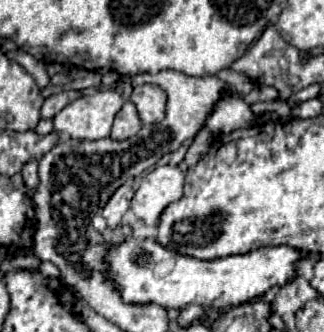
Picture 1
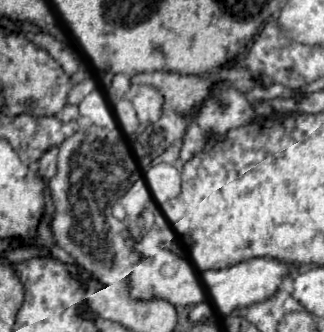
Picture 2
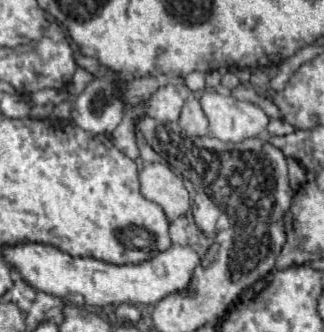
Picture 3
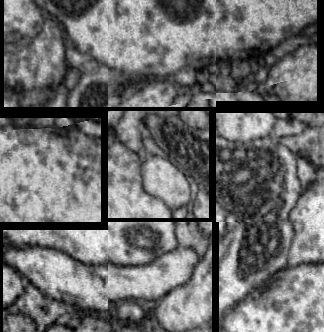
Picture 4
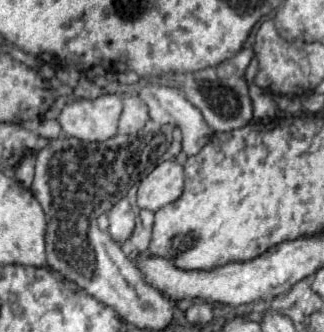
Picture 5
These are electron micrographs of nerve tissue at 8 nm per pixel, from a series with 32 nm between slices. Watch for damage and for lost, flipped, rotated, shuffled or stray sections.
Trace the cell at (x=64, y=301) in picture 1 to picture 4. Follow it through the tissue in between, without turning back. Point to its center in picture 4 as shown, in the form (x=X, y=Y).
(x=293, y=311)

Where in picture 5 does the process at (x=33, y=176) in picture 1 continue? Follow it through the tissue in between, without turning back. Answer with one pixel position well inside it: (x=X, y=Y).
(x=23, y=170)

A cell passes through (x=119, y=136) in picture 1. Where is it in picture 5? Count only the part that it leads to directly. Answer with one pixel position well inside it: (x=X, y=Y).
(x=134, y=116)

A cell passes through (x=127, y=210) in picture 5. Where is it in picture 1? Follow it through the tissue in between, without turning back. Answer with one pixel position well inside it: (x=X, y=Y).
(x=120, y=202)

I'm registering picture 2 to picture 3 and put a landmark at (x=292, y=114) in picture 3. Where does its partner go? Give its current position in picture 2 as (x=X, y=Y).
(x=56, y=100)

